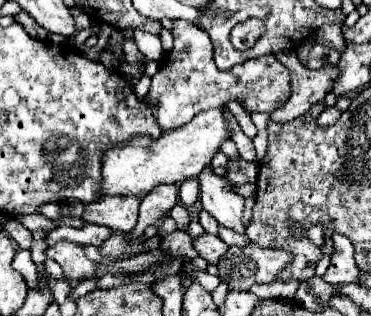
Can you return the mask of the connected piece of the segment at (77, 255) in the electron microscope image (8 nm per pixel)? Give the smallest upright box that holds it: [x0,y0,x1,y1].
[45,242,97,280]

